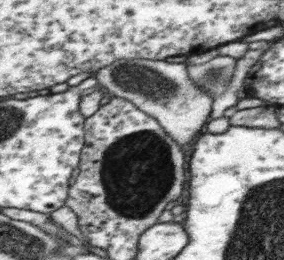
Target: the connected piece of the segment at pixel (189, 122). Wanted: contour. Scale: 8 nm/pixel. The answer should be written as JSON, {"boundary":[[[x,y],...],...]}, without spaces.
{"boundary":[[[123,59],[96,71],[95,78],[113,97],[129,99],[143,112],[157,119],[180,147],[200,138],[206,125],[202,117],[208,117],[210,113],[212,95],[194,82],[186,64],[166,60]]]}

